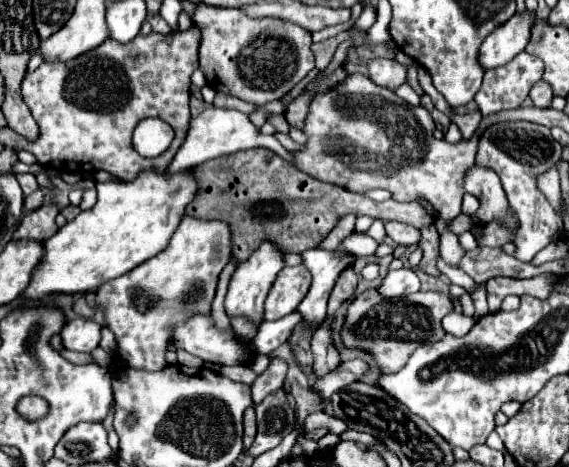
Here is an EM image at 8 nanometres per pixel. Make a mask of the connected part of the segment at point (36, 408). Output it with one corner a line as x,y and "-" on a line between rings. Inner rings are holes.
28,395
18,401
16,409
26,419
35,420
48,414
48,402
44,398

